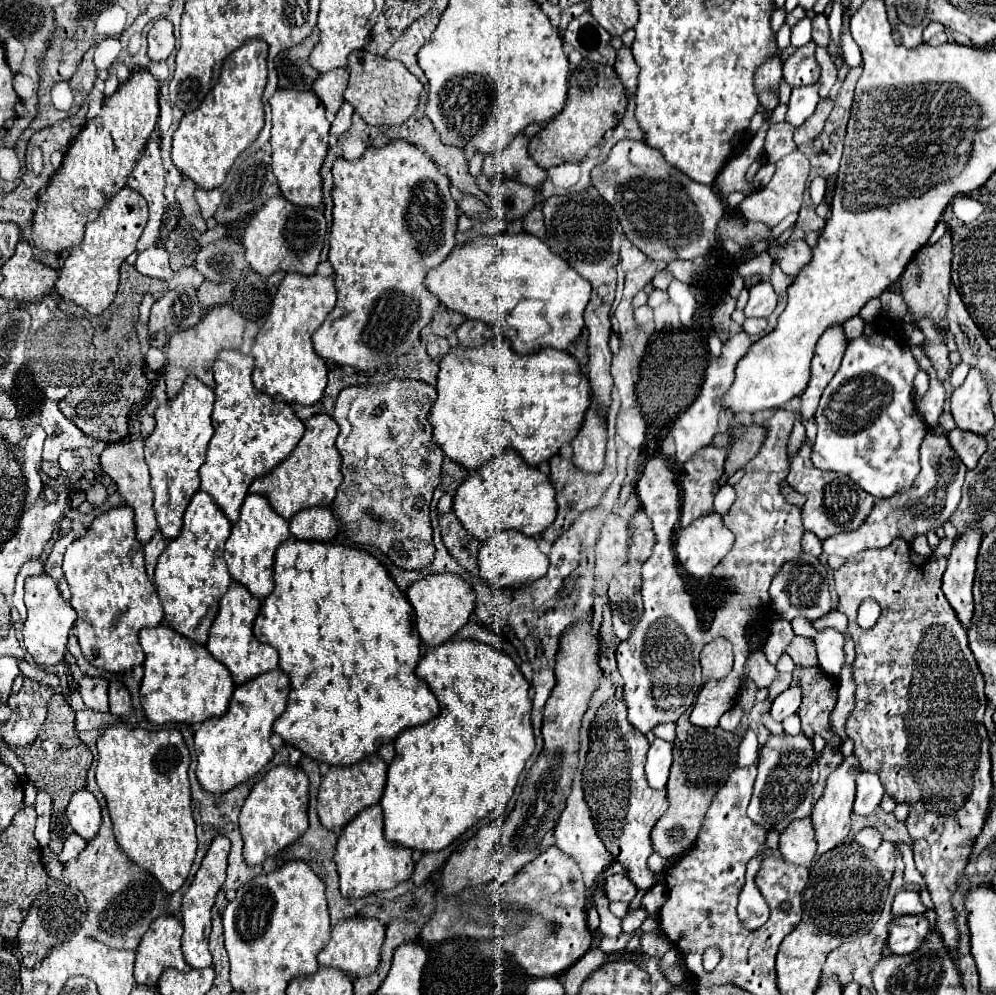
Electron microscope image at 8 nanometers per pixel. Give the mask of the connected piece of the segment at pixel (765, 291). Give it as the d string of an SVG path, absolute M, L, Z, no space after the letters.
M759 282L749 290L749 302L745 306L747 318L767 318L777 304L777 296L769 282Z

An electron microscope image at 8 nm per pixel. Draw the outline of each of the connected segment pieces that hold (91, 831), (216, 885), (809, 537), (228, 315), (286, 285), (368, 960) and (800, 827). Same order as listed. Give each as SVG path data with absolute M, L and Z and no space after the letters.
M79 790L71 798L67 810L65 810L65 814L67 814L73 830L81 838L91 840L101 826L101 808L99 808L97 798L89 790Z
M217 836L211 842L211 848L207 850L201 868L197 870L189 890L183 894L181 914L183 914L183 938L181 938L181 950L191 968L207 968L211 966L211 954L207 948L209 932L211 932L211 908L215 904L215 896L221 890L225 882L225 870L227 870L227 854L229 854L229 840L227 836Z
M805 532L803 540L801 540L801 548L803 548L805 554L811 554L811 556L819 558L819 554L821 554L821 540L817 540L815 534Z
M225 304L225 306L211 308L209 314L197 326L175 332L175 336L171 336L171 340L165 348L165 352L167 352L167 364L165 364L167 396L175 398L187 376L195 376L205 386L213 386L211 364L215 362L215 358L221 350L239 350L239 346L243 342L243 326L245 326L245 320L241 318L241 314L237 314L231 306Z
M287 274L279 284L271 312L259 330L251 356L255 360L253 368L253 386L287 404L313 406L323 398L327 386L327 368L325 362L315 354L311 336L323 324L325 316L335 306L335 280L333 276L303 276Z
M375 918L343 920L343 924L337 924L331 928L331 940L317 954L317 960L321 966L343 970L351 978L363 978L363 976L373 974L379 968L383 940L385 940L385 926L379 920Z
M795 820L781 832L779 850L783 852L783 858L791 864L803 864L811 866L815 858L815 830L811 828L811 820Z

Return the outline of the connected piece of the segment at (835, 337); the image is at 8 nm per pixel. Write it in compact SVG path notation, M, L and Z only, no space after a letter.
M831 328L831 332L825 332L819 338L815 356L811 362L811 380L807 390L801 394L799 414L803 420L811 420L815 416L815 410L825 386L831 382L831 378L839 370L845 346L847 346L847 340L843 336L843 328Z

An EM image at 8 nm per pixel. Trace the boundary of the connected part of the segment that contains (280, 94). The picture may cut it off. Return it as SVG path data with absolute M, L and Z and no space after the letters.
M277 90L269 100L273 110L273 174L279 182L281 196L291 204L317 208L323 202L319 168L329 150L329 120L325 118L323 104L313 92Z

